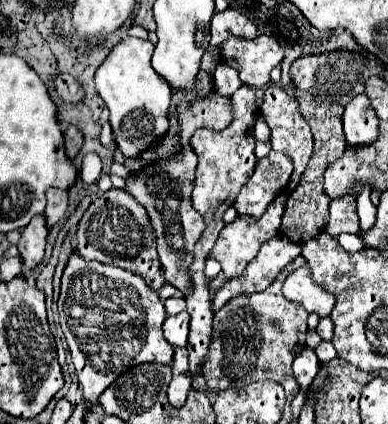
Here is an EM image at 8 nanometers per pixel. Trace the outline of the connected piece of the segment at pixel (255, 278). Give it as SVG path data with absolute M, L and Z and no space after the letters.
M275 236L265 242L257 254L257 258L245 268L243 276L231 278L223 284L213 300L213 312L217 312L227 300L239 294L253 294L269 288L275 276L281 272L285 264L301 254L301 244L289 242L285 236Z

